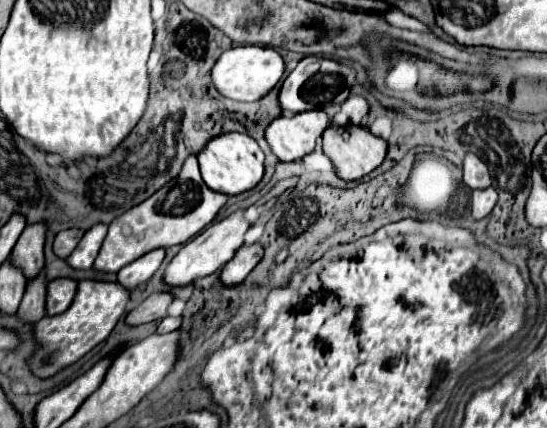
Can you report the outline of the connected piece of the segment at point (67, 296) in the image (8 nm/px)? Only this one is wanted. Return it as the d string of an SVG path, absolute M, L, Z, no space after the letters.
M55 278L47 284L47 316L61 314L73 302L77 282L73 278Z

